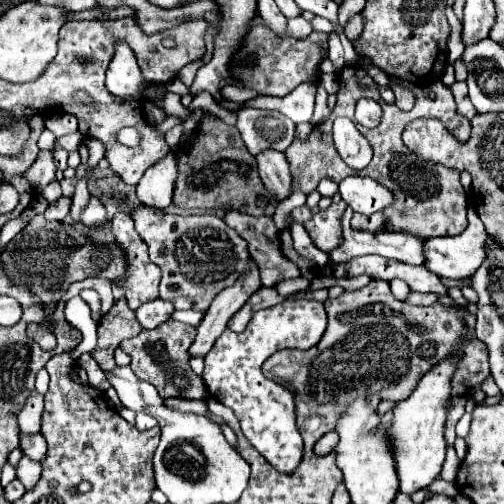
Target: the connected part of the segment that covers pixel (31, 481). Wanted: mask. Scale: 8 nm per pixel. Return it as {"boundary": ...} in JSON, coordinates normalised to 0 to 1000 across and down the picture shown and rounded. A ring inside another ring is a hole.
{"boundary":[[[44,905],[44,913],[32,925],[36,937],[36,952],[48,960],[52,972],[63,972],[63,964],[71,964],[71,956],[79,952],[79,921],[63,917],[56,905]]]}

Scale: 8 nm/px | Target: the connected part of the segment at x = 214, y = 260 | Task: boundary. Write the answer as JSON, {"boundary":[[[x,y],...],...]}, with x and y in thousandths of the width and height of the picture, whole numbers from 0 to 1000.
{"boundary":[[[282,405],[258,429],[270,460],[294,484],[298,516],[321,536],[317,591],[341,599],[349,615],[389,611],[409,619],[429,583],[464,563],[492,524],[492,484],[440,433],[417,425],[337,429]]]}

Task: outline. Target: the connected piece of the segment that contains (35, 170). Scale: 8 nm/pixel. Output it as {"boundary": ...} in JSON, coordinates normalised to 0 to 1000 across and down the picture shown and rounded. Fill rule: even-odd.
{"boundary":[[[79,302],[75,306],[75,317],[63,325],[63,333],[56,337],[56,357],[63,361],[63,369],[83,381],[87,369],[95,369],[111,349],[107,349],[107,337],[111,337],[111,325],[107,325],[107,313],[99,302]]]}

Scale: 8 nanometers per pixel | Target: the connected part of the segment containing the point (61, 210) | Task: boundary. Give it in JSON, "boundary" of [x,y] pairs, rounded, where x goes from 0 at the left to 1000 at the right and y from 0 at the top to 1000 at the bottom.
{"boundary":[[[119,389],[111,401],[103,401],[103,405],[91,413],[87,429],[91,429],[95,437],[127,437],[127,433],[135,429],[135,421],[139,421],[139,409],[143,409],[143,393]]]}

